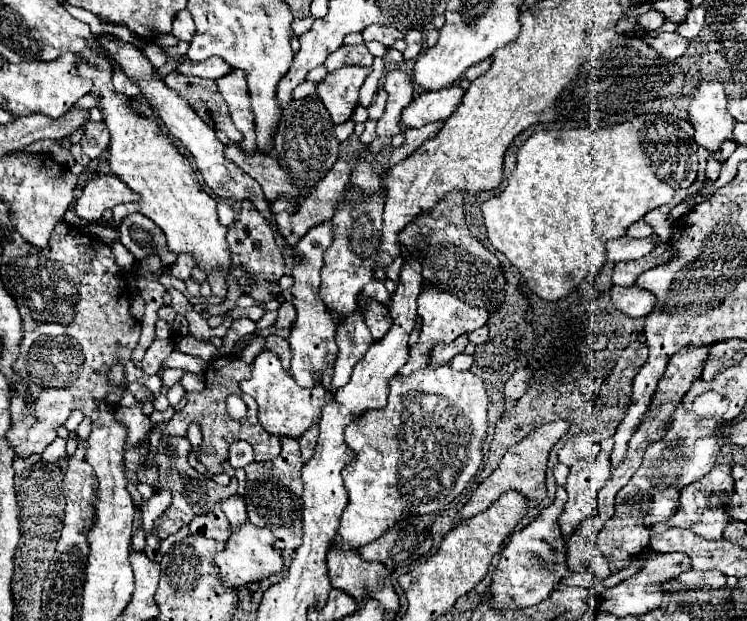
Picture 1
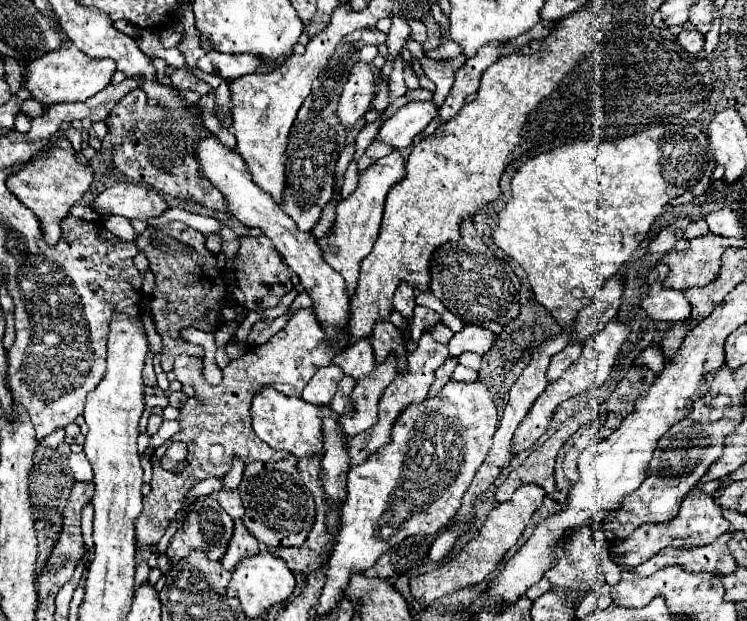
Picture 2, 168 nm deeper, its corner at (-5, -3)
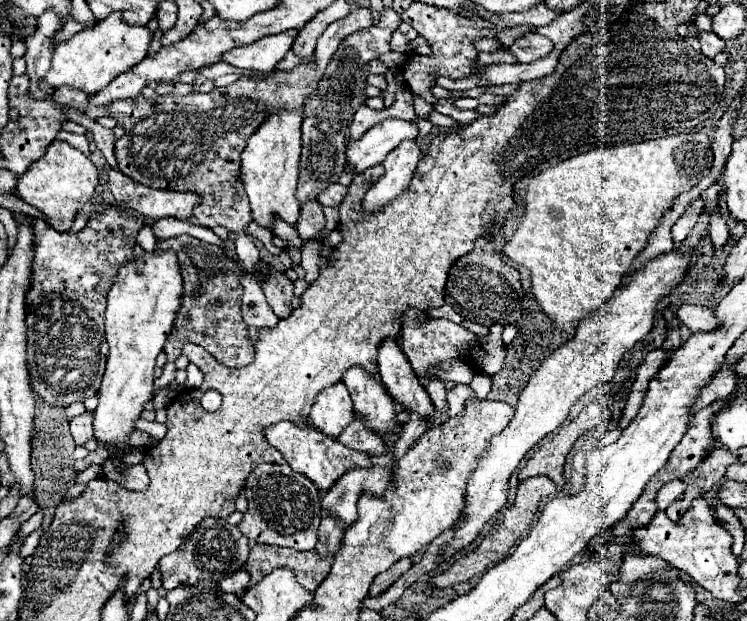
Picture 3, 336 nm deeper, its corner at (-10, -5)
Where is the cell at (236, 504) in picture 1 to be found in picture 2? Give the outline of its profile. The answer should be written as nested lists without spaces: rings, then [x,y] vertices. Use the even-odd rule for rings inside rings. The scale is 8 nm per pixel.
[[[235,520],[235,534],[231,538],[231,546],[227,548],[227,554],[221,560],[221,566],[229,572],[235,570],[235,566],[245,558],[245,556],[253,556],[259,554],[259,544],[257,540],[247,532],[247,528],[243,526],[241,520]]]

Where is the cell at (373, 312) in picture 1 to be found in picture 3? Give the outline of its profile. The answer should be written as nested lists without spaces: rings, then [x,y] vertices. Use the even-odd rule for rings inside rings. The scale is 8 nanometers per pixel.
[[[386,338],[380,346],[378,374],[388,394],[400,402],[402,408],[430,420],[434,418],[436,410],[432,406],[432,400],[420,380],[416,380],[416,374],[412,372],[412,366],[408,364],[408,358],[404,356],[396,338]]]

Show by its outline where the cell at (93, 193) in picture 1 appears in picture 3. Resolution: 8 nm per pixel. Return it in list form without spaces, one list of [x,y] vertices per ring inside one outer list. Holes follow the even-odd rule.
[[[122,172],[110,174],[110,190],[118,204],[130,202],[130,210],[150,218],[180,218],[188,220],[192,208],[198,204],[198,196],[192,192],[174,192],[174,190],[154,190],[150,186],[138,184]]]

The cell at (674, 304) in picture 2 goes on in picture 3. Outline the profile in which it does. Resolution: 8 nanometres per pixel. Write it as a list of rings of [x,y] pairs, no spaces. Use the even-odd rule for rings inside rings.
[[[686,304],[686,306],[680,306],[676,310],[676,320],[684,326],[688,326],[692,332],[710,332],[714,330],[718,324],[716,324],[716,318],[714,318],[714,312],[708,308],[708,306],[692,306],[692,304]]]

